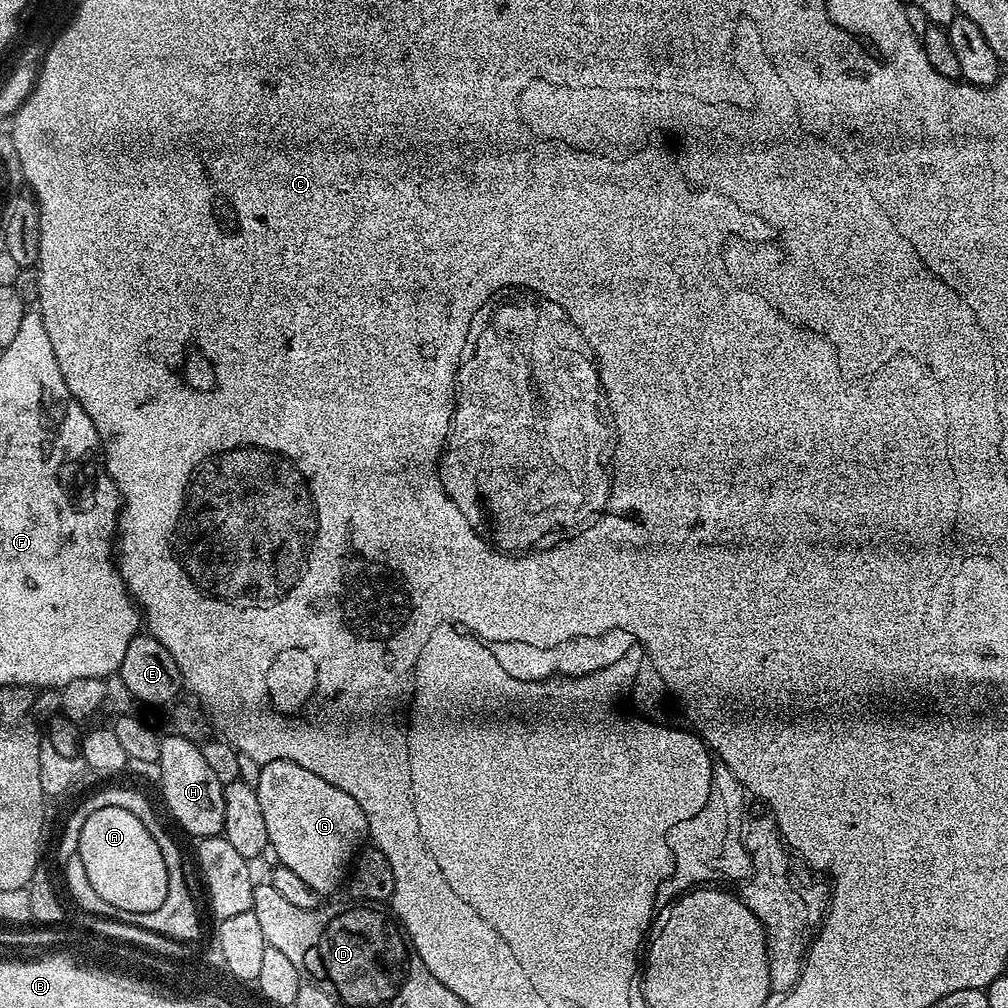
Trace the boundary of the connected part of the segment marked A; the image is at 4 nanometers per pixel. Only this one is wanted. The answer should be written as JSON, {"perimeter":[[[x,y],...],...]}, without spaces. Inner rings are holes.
{"perimeter":[[[108,808],[108,812],[96,812],[92,820],[88,820],[88,828],[82,828],[84,836],[84,864],[88,864],[88,876],[92,876],[92,884],[96,884],[96,892],[104,896],[104,900],[112,900],[112,904],[120,904],[120,908],[156,908],[164,897],[164,888],[169,884],[168,869],[165,859],[156,851],[156,844],[148,840],[145,827],[136,824],[132,816],[124,816],[124,812],[116,812],[116,808]]]}

